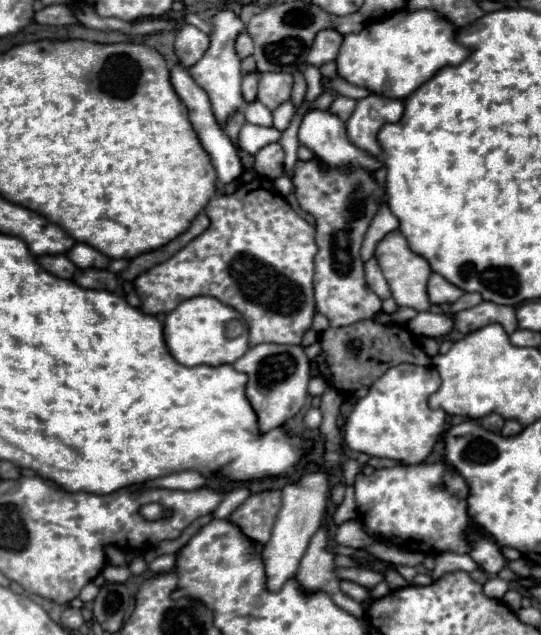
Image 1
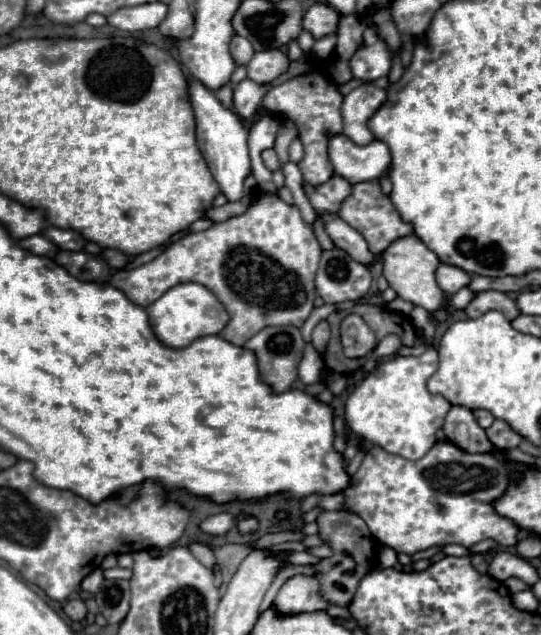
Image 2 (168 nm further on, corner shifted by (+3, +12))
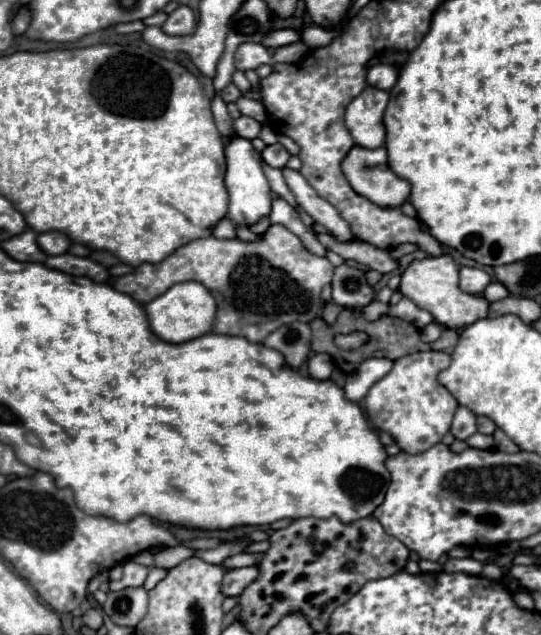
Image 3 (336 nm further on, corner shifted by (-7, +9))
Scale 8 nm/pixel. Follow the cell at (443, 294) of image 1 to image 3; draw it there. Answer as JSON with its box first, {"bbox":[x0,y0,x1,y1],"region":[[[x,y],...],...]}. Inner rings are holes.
{"bbox":[459,267,491,295],"region":[[[461,267],[459,269],[459,287],[471,295],[481,295],[489,283],[491,283],[491,277],[481,267]]]}

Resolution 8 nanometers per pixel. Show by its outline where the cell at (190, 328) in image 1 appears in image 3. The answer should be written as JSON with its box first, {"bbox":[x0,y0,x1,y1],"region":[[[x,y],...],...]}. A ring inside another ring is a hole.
{"bbox":[145,281,215,343],"region":[[[187,281],[173,285],[161,297],[147,303],[145,313],[151,329],[155,331],[155,335],[159,335],[159,339],[167,343],[187,343],[187,339],[197,339],[199,335],[211,331],[215,323],[215,299],[201,283]]]}

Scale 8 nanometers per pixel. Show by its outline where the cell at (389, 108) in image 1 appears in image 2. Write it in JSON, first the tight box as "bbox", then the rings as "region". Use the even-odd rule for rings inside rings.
{"bbox":[341,84,385,146],"region":[[[361,84],[351,90],[341,106],[343,116],[343,134],[359,146],[365,146],[373,140],[373,134],[367,128],[369,116],[385,102],[385,90],[373,84]]]}

